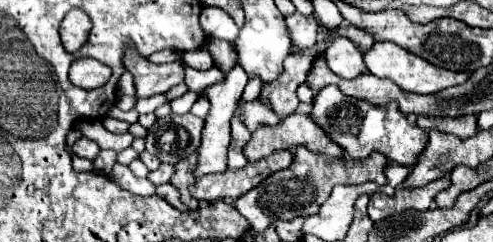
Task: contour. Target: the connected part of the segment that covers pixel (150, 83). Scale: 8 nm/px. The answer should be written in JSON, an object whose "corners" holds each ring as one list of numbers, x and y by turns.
{"corners":[[128,51,124,57,126,69,138,77,138,97,152,97,156,93,168,93,174,85,184,83,184,69,180,61,154,65,136,51]]}

